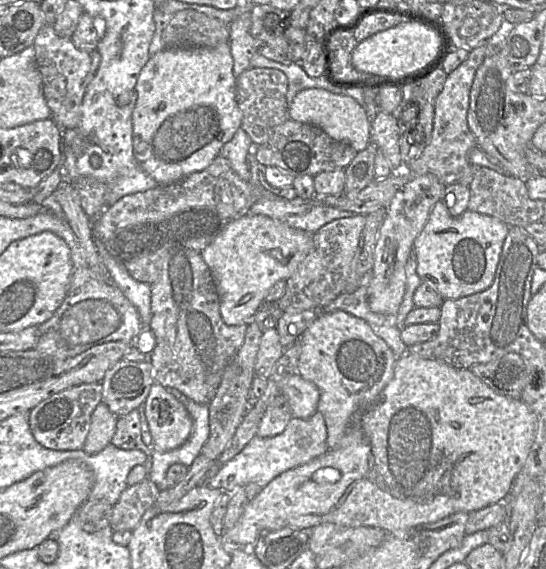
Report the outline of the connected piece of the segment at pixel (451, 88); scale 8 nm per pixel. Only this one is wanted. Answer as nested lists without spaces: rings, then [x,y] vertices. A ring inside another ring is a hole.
[[[490,42],[480,44],[469,52],[468,57],[454,71],[447,75],[443,89],[435,100],[434,124],[430,143],[419,157],[410,160],[408,165],[413,175],[433,174],[444,186],[448,186],[457,183],[468,170],[470,166],[468,153],[477,146],[476,138],[467,121],[470,90],[476,71],[489,51]]]

